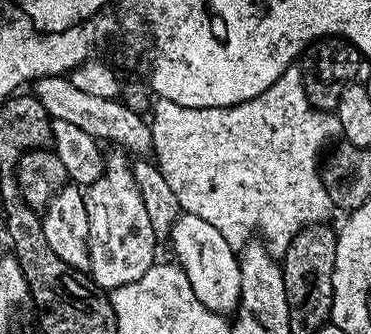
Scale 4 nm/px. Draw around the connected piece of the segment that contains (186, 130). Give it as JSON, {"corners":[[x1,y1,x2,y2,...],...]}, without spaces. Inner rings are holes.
{"corners":[[298,76,274,80,274,84,254,96,254,100,226,108,182,108,160,100,151,107,150,125,155,165,159,166,162,176,166,176,166,184,170,184,174,196,178,196,181,211,202,216,202,220,214,224,233,248,245,245,248,234,257,230,263,246,273,256,283,256,286,248,290,248,290,240,294,240,302,228,327,223,328,217,334,214,318,173,318,163,322,158,320,149,331,138,341,137,340,121,335,112,313,110]]}

